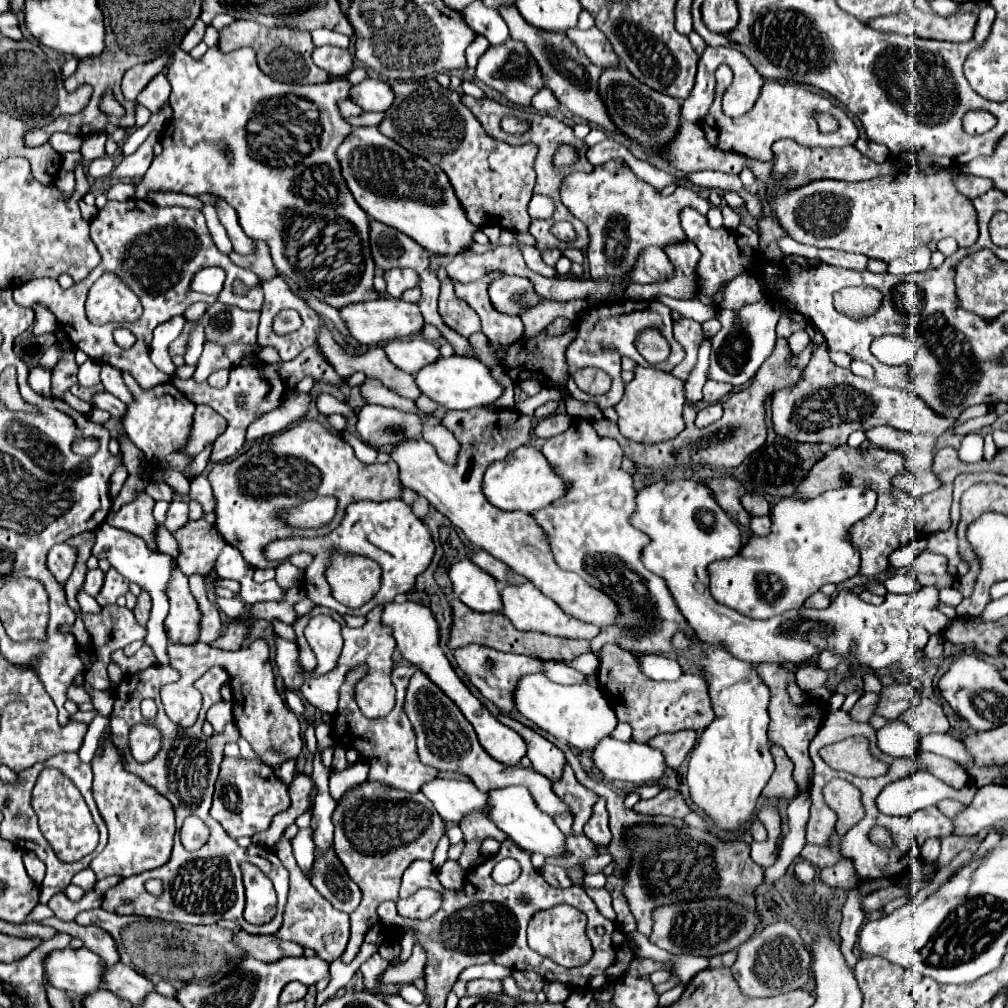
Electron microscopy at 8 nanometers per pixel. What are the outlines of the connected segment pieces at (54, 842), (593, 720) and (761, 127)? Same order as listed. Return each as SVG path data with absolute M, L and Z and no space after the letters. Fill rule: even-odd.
M44 768L40 772L36 786L32 790L32 808L36 816L46 816L46 820L38 818L38 822L42 822L40 830L62 862L76 862L96 848L98 828L90 816L90 810L74 782L68 776L64 776L58 768Z
M526 674L518 680L514 688L514 706L524 718L534 722L538 728L546 730L558 740L566 740L570 746L578 750L592 750L598 744L598 740L608 736L618 724L616 714L612 712L608 700L604 698L598 686L564 686L548 680L544 674Z
M721 64L716 70L715 76L717 80L716 97L710 108L710 114L706 116L706 120L702 120L702 128L704 128L706 140L718 150L738 152L738 154L750 156L754 160L766 162L772 158L770 146L780 138L792 138L798 144L820 146L820 148L848 146L848 144L854 144L858 138L858 128L850 120L850 116L844 110L840 110L838 106L834 106L826 96L820 96L818 92L814 92L802 84L790 84L790 82L780 82L780 80L772 80L762 86L762 94L754 102L750 112L746 112L744 116L738 116L738 118L728 118L722 112L721 100L722 93L731 84L733 74L727 64ZM816 110L832 114L840 122L840 128L834 134L822 134L816 128L816 122L812 118L812 114Z

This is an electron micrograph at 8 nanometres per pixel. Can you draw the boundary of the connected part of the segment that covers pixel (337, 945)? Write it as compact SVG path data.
M280 838L276 848L274 848L276 856L280 858L282 866L288 870L290 874L290 892L288 892L288 904L284 910L284 924L280 928L280 932L276 936L280 936L282 940L292 940L298 942L304 948L312 948L316 952L318 958L326 960L326 962L334 962L342 956L346 944L348 944L348 936L350 936L350 922L348 922L348 914L336 910L306 878L306 874L300 870L300 866L296 864L296 858L292 854L292 846L290 840Z

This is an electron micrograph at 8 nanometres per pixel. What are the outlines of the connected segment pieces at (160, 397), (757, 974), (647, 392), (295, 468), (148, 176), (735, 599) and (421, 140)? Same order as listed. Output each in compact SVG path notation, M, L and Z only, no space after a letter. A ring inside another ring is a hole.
M122 374L128 390L132 392L134 400L126 404L126 412L122 416L122 426L132 442L144 452L148 460L164 460L168 454L180 450L184 440L188 438L188 428L192 424L192 416L196 406L178 392L170 382L156 386L152 390L142 390L130 374Z
M772 922L754 932L740 948L738 960L732 964L732 974L740 990L752 998L770 998L802 988L812 970L812 954L804 946L798 930L788 922Z
M642 368L634 370L634 380L626 384L624 398L614 406L618 412L618 426L626 438L636 442L654 444L676 438L684 430L682 408L684 408L684 392L682 380L672 376L670 372L662 372L656 368Z
M304 420L276 436L254 442L250 450L236 460L216 464L208 480L216 498L216 530L222 538L238 548L252 568L274 568L278 562L264 560L262 548L268 540L298 534L284 524L278 512L300 506L316 496L334 496L338 500L334 522L340 524L344 508L356 500L390 500L400 498L400 478L394 460L386 464L364 464L354 456L352 446L340 436L326 430L316 420Z
M208 48L200 60L176 50L166 76L172 86L170 100L174 114L160 136L162 154L154 156L152 166L136 184L136 198L146 200L152 192L220 196L236 210L246 236L268 244L280 276L304 292L334 308L378 298L372 288L374 262L368 252L368 216L352 200L334 156L338 144L352 130L336 108L340 98L348 98L352 84L346 78L330 78L324 84L308 86L276 82L256 68L252 48L240 48L228 54L222 54L218 48ZM342 230L356 232L356 242L336 242L336 234Z
M844 486L838 490L828 490L812 500L802 500L798 496L778 500L770 510L770 534L750 536L742 550L726 560L716 560L708 566L710 576L710 594L718 604L738 610L744 616L752 618L772 618L780 612L800 608L806 598L818 592L820 586L834 582L846 582L856 576L860 570L858 548L850 542L850 528L868 516L876 506L876 492L864 486Z
M434 78L396 82L392 90L394 104L384 112L378 130L412 154L444 170L472 224L488 226L496 222L500 228L526 232L530 226L526 206L532 198L538 148L534 144L508 146L492 140L484 128L480 128L472 112L460 102L460 96L450 88L442 88Z

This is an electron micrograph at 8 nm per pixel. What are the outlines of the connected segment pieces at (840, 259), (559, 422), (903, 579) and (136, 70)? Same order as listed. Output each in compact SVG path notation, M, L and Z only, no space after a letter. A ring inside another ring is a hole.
M830 250L830 258L822 258L826 264L848 268L852 270L864 270L868 258L864 258L864 254L854 254L848 252L838 252L838 250Z
M552 414L548 418L542 418L536 428L534 428L534 434L538 438L552 438L552 436L558 436L562 434L564 430L568 430L572 424L572 418L568 414Z
M912 574L908 576L892 576L884 582L884 588L890 588L892 594L912 594L920 588L916 578Z
M160 56L152 62L146 62L146 64L138 64L138 66L132 66L124 78L122 78L122 94L126 100L136 100L138 92L156 76L162 72L162 68L168 64L168 58L170 56Z

